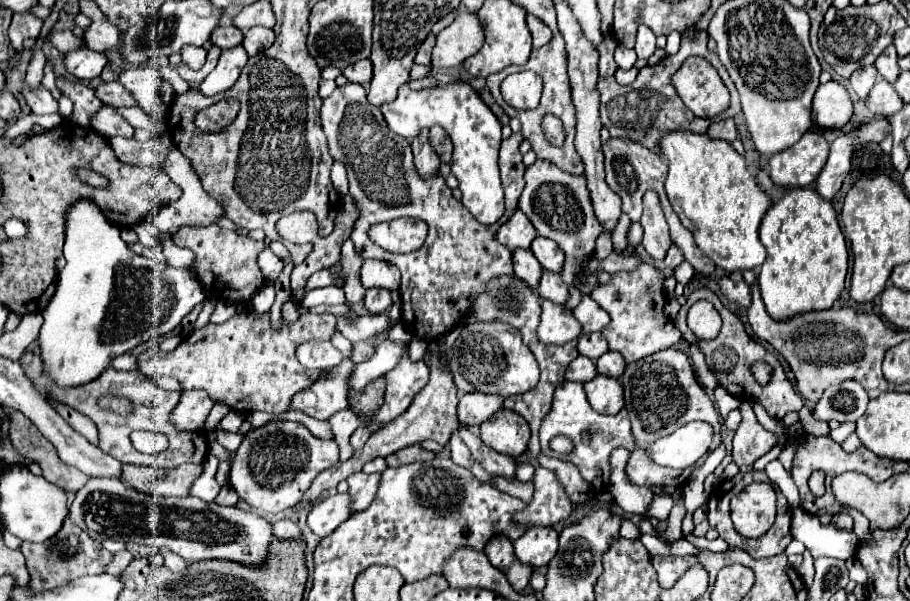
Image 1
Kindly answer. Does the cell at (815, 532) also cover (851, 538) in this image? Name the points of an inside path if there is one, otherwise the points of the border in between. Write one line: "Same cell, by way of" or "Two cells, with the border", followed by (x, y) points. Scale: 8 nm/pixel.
Same cell, by way of (833, 539)

